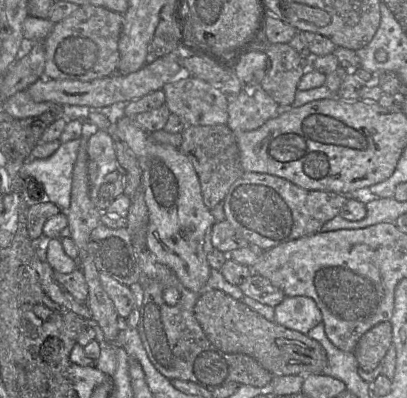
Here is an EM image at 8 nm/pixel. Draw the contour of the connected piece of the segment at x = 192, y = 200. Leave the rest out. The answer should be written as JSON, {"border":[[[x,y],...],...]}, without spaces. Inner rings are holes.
{"border":[[[91,110],[83,123],[95,125],[99,130],[107,131],[115,141],[124,143],[135,155],[142,172],[142,187],[148,207],[147,245],[155,258],[170,268],[179,281],[189,290],[200,294],[206,289],[211,273],[211,267],[204,251],[204,237],[207,230],[217,222],[211,210],[203,201],[201,186],[197,172],[191,161],[180,149],[167,144],[155,142],[151,134],[138,127],[134,118],[122,117],[116,124],[111,125],[103,110]]]}

